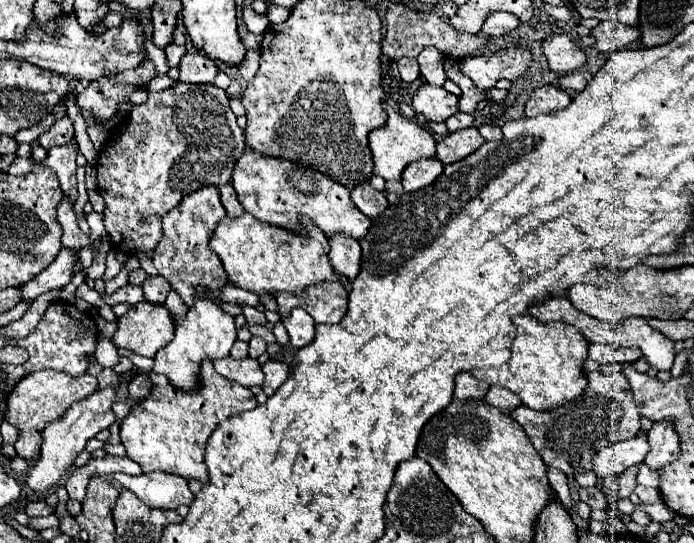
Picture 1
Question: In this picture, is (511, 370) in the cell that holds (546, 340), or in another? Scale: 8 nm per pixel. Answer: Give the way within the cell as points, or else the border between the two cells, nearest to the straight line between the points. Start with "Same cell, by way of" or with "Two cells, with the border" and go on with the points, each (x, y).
Same cell, by way of (524, 355)

